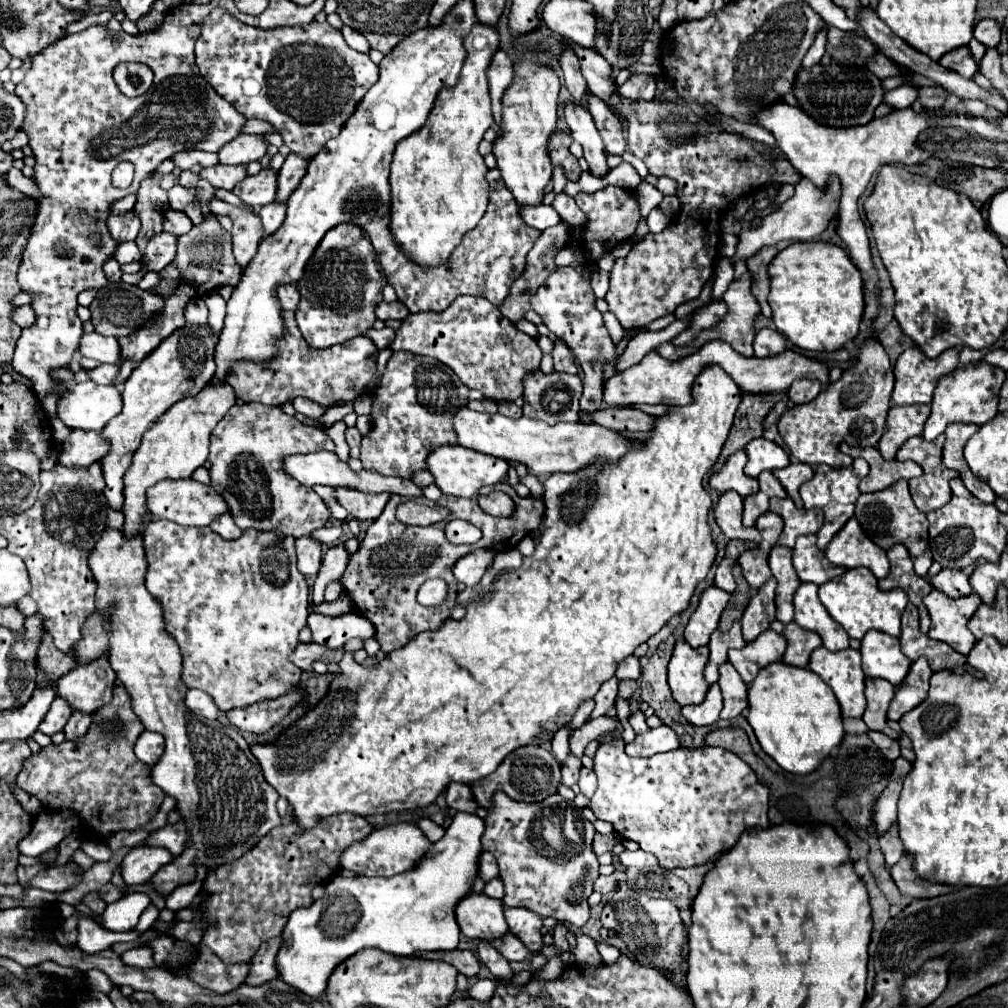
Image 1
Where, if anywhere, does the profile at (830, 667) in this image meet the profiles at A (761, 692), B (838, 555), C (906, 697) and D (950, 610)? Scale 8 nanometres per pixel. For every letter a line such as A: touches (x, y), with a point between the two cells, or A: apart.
A: touches (829, 687)
B: apart
C: apart
D: apart

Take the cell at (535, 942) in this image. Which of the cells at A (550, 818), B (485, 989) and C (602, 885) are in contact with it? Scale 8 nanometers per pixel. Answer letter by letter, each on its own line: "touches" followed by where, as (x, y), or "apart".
A: touches (525, 908)
B: apart
C: apart

